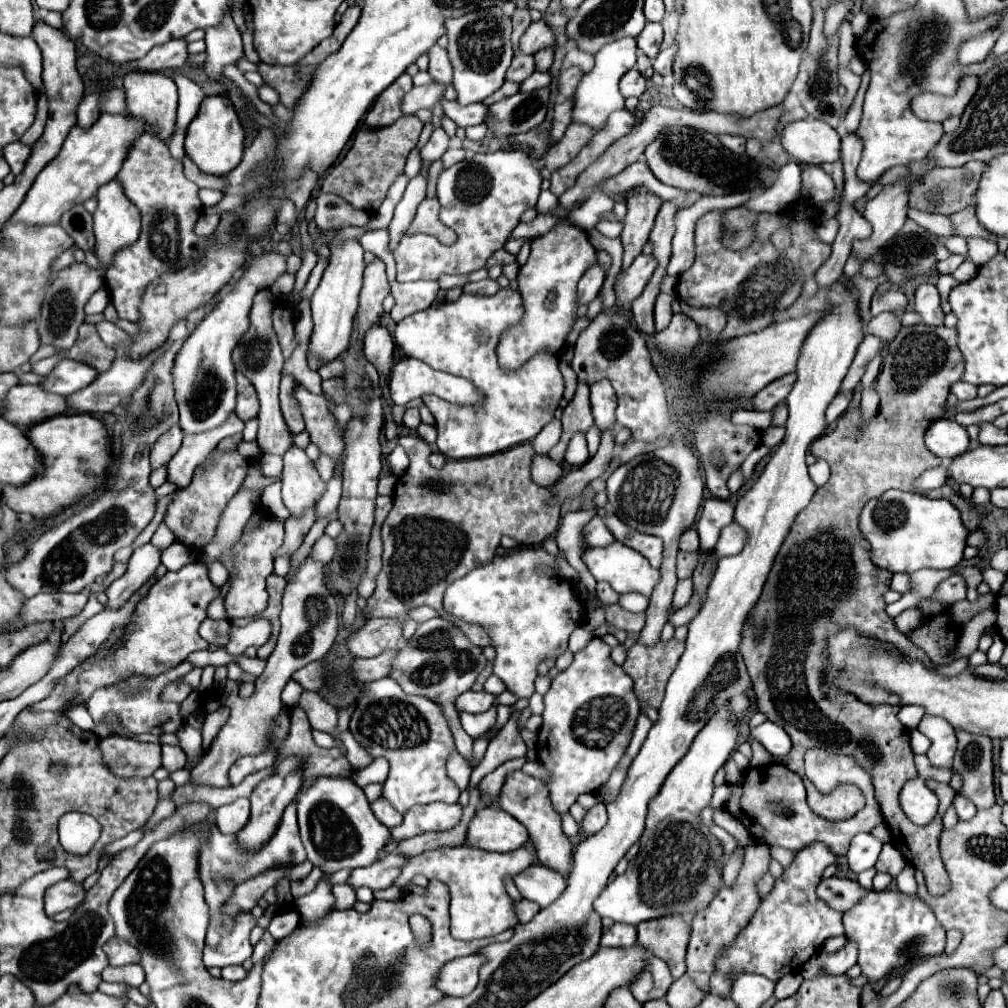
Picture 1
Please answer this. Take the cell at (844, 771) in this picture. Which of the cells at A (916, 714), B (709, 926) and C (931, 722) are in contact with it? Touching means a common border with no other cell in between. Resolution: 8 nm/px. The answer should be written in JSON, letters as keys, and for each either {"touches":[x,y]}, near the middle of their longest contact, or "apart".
{"A":"apart","B":{"touches":[764,843]},"C":"apart"}

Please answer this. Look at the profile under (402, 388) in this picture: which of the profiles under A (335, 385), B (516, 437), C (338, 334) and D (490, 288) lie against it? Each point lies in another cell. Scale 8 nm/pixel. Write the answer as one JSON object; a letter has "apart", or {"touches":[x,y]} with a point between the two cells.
{"A":"apart","B":{"touches":[451,374]},"C":"apart","D":"apart"}

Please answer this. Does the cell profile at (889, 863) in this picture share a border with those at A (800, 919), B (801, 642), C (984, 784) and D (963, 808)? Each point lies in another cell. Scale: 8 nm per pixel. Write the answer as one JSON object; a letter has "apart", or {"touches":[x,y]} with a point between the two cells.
{"A":"apart","B":{"touches":[900,852]},"C":"apart","D":"apart"}

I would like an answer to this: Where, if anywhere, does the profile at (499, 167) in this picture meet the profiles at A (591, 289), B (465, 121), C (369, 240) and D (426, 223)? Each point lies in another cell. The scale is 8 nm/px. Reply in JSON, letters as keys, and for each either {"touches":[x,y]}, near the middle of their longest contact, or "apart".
{"A":"apart","B":"apart","C":{"touches":[396,265]},"D":{"touches":[442,223]}}

